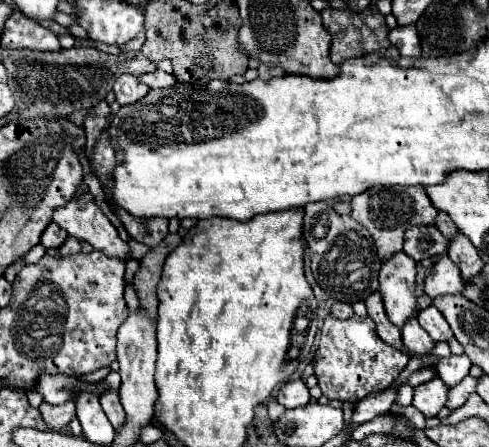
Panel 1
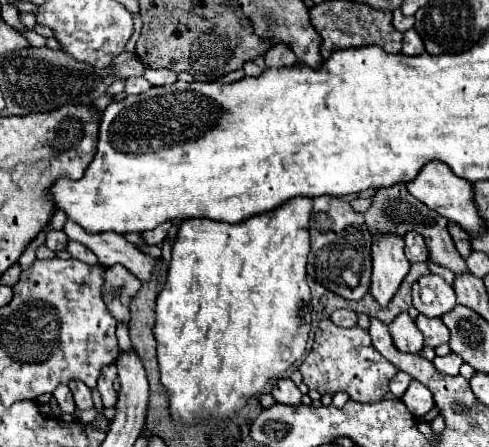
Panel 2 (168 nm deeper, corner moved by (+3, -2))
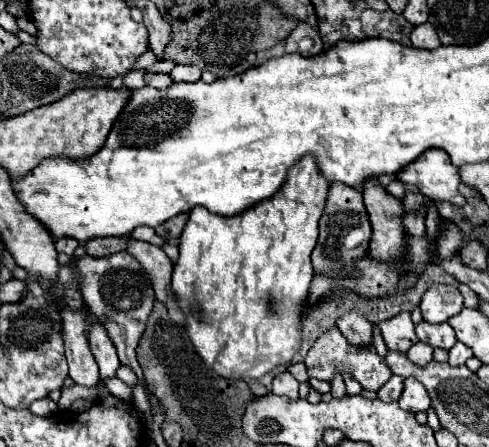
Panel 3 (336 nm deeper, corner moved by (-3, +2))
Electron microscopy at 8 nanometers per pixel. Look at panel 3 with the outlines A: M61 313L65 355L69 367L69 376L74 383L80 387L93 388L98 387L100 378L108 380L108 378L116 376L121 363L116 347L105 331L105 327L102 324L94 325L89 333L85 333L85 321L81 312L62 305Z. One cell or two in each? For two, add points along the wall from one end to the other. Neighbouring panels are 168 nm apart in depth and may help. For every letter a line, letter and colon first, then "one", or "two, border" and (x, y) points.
A: two, border (87, 333), (89, 349), (98, 367), (100, 377)

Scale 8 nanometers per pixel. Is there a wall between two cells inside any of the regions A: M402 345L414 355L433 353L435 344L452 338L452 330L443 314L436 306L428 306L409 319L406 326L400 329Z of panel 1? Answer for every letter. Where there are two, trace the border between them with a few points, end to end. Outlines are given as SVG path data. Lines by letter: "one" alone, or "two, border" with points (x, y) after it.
A: two, border (416, 317), (418, 323), (435, 343)

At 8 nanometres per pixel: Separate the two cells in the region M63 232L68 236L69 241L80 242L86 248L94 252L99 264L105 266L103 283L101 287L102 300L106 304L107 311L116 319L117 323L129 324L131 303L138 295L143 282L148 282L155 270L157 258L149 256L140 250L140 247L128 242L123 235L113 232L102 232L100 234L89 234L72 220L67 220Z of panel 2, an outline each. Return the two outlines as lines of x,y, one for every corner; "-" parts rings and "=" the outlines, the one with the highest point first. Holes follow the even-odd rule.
67,220
63,232
69,241
80,242
94,252
101,266
123,264
140,282
148,282
155,270
157,258
149,256
140,250
140,247
128,242
123,235
113,232
89,234
72,220
=
123,264
105,267
101,287
102,300
117,323
129,324
131,303
142,284

